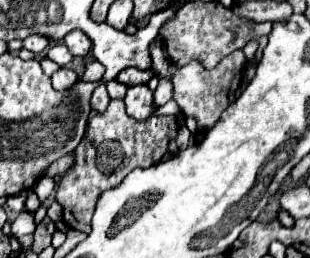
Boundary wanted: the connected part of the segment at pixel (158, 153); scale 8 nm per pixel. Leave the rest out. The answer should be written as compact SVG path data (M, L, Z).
M112 100L104 114L96 114L90 120L88 132L74 150L74 166L58 182L56 200L64 208L64 224L68 228L88 234L90 218L96 208L96 200L100 198L100 192L116 188L116 184L120 184L134 168L148 168L158 164L168 152L168 146L174 140L176 132L176 116L152 116L146 122L138 122L126 114L122 100Z

